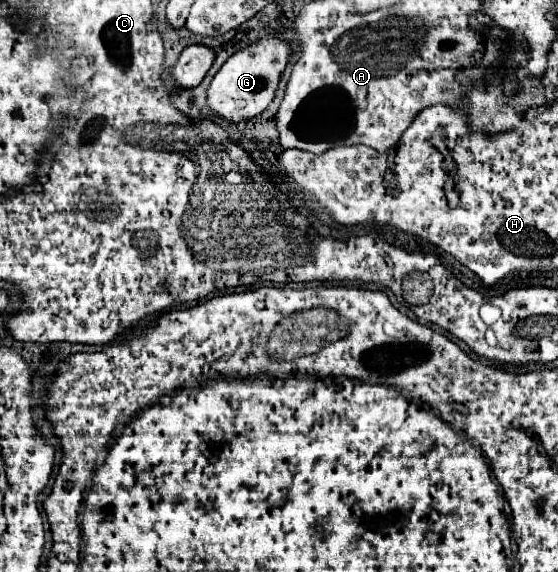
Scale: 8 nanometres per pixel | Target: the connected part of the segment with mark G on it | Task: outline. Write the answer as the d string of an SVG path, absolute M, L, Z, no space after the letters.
M263 37L259 41L255 41L249 49L243 49L239 53L235 53L233 57L229 57L223 67L217 71L217 75L213 77L209 89L207 89L207 105L209 109L237 125L243 127L247 121L251 121L255 115L263 113L267 109L267 105L273 101L277 83L279 83L279 75L287 65L291 47L277 39L277 37Z

